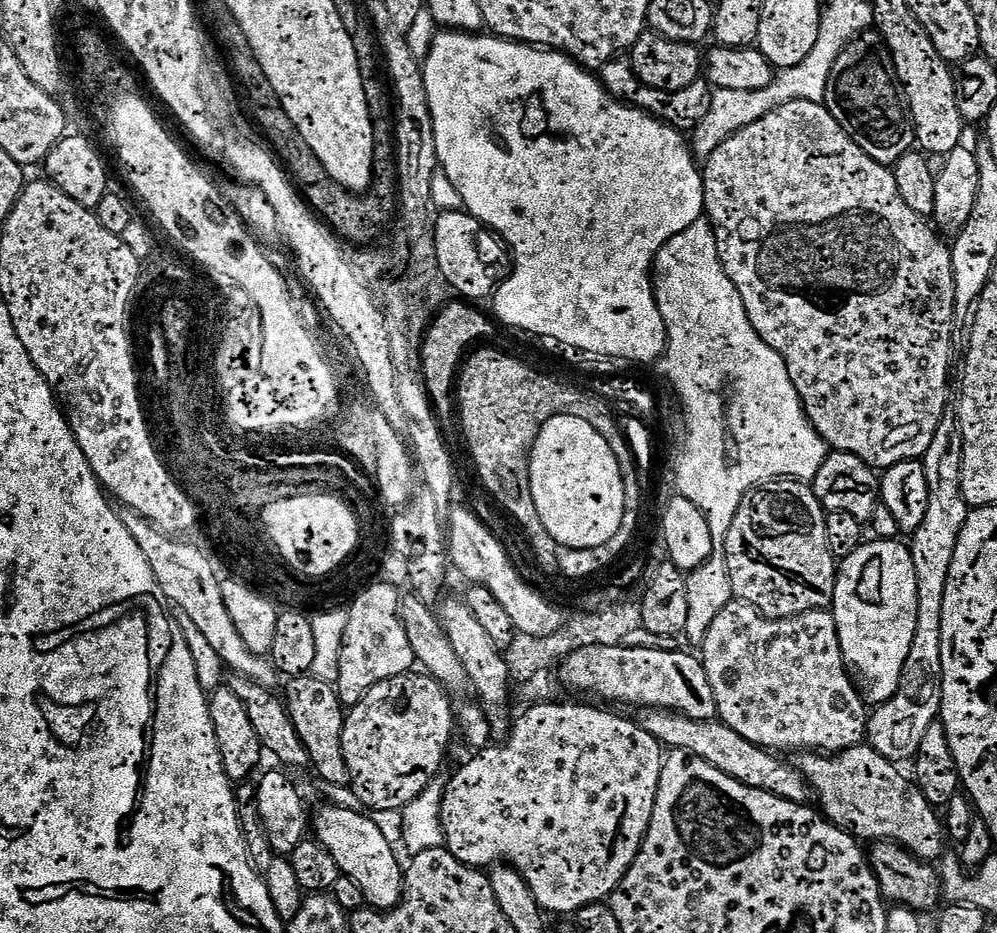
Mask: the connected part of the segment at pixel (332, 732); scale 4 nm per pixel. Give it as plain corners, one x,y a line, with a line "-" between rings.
314,675
298,676
291,681
286,695
288,717
294,722
308,750
311,765
328,784
348,784
348,762
344,757
344,722
346,706
335,687

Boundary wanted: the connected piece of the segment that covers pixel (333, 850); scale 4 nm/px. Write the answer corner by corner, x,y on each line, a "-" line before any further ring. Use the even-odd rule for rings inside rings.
324,808
320,812
320,817
314,820
314,836
320,841
330,854
334,854
334,860
338,862
341,873
348,876
364,891
364,896
369,900
371,907
376,910
387,910
396,907
404,898
404,872
400,860
396,857
397,849
386,840
386,834
379,823
371,820
371,815
363,811
355,812
352,808

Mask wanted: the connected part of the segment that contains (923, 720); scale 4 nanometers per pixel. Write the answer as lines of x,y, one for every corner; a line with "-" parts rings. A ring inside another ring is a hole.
959,419
941,420
934,434
934,442
930,442
922,458
926,470
926,482
930,486
930,502
926,506
926,518
922,518
922,526
918,526
918,530
910,536
912,561
918,578
918,626
912,656
906,658
900,687
904,690
909,688
912,693
907,696
907,691
897,692
894,698
879,705
868,717
867,743
875,752
893,762
915,761
918,746
922,746
922,738
926,735
926,730
930,730
930,726
937,723
940,703
944,697
942,694
944,685
942,602
946,598
950,562
954,558
960,531
970,511
967,502
964,501
960,485
963,457
964,439
960,433

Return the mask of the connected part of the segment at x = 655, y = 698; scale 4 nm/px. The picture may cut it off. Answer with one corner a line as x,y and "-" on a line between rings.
623,644
614,646
590,645
585,648
572,650
567,657
559,661
558,679
565,689
573,688
576,692
589,692
592,696
601,696
604,700
609,700
612,704
637,704
640,710
667,710
669,712
679,712
682,716
689,716
695,720
710,720
717,715
716,699
714,690
710,686
710,678
706,674
704,665
699,655
691,656
688,652
677,650
658,650
657,648
625,648

